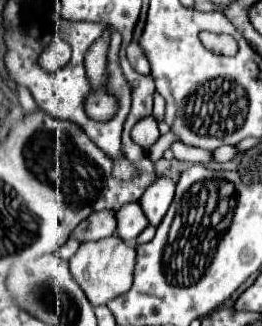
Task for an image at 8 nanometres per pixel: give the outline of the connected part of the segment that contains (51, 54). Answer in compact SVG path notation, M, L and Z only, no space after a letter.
M55 38L51 42L51 46L47 46L47 50L41 54L39 58L39 64L49 70L49 72L57 72L59 68L63 68L71 58L71 48L69 44L61 42L59 38Z

